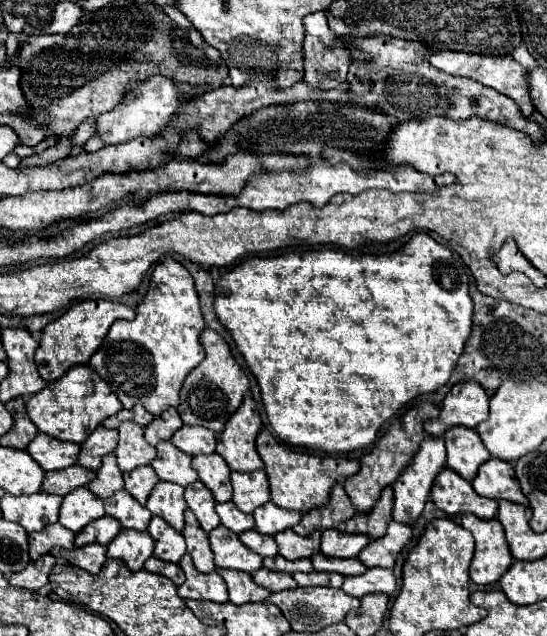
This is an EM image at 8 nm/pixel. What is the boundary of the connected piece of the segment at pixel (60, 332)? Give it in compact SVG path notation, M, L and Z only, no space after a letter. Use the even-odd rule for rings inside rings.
M86 299L72 305L62 317L48 323L46 329L42 331L40 347L36 349L36 365L38 365L40 377L44 381L56 381L72 365L88 363L92 353L100 347L100 343L108 335L110 325L116 319L134 319L134 317L136 317L136 311L132 307L118 301L108 301L108 299Z

